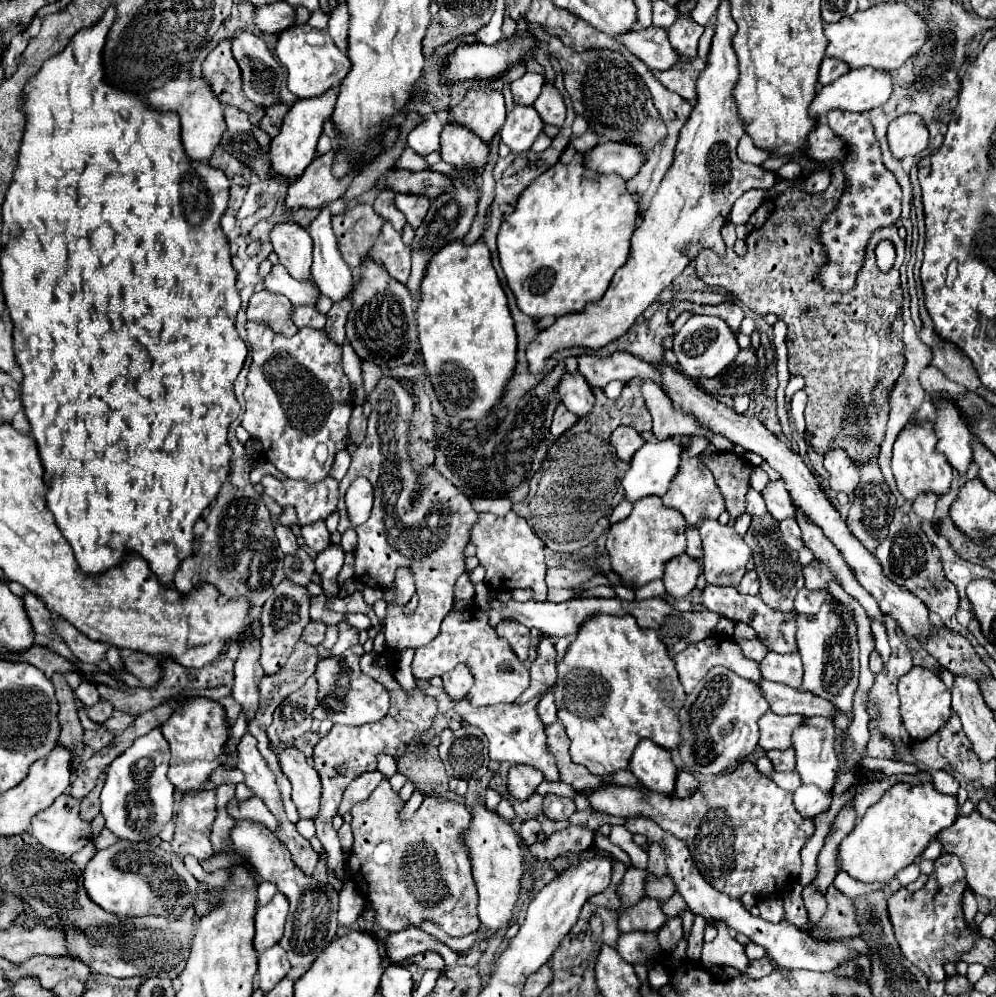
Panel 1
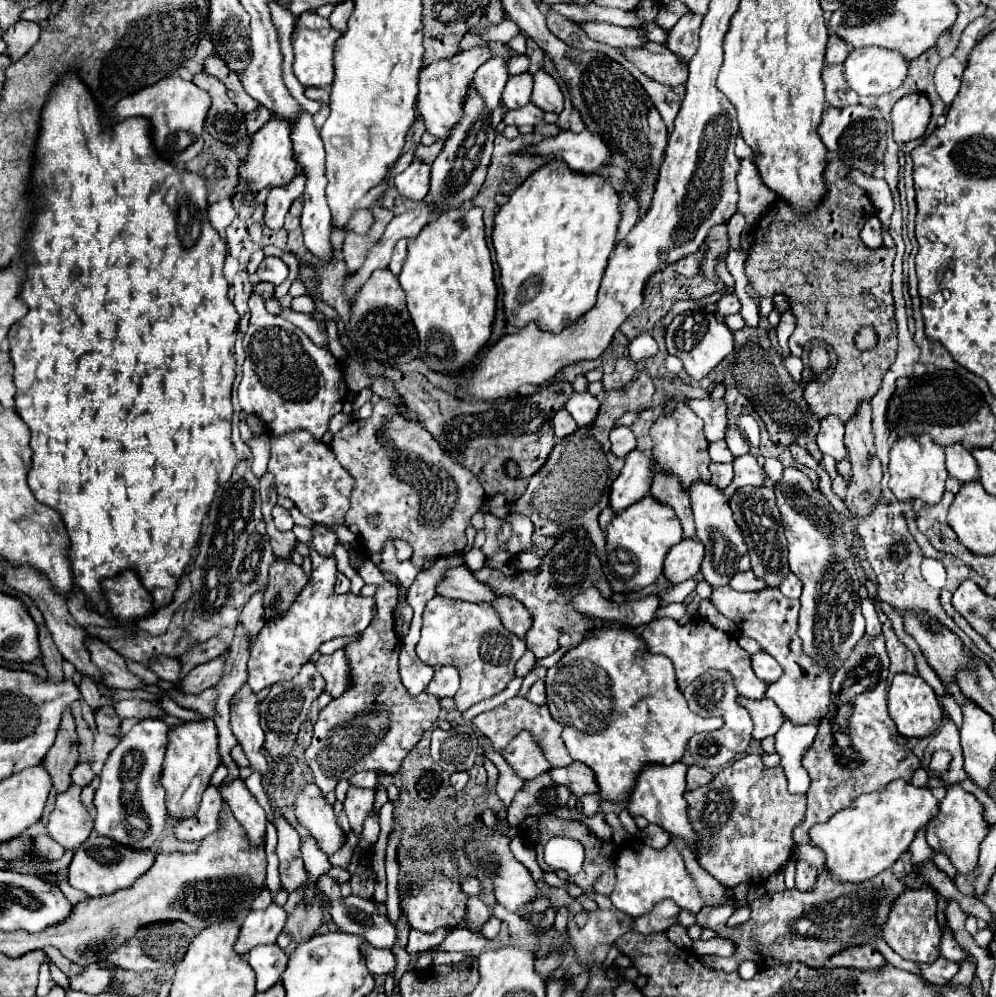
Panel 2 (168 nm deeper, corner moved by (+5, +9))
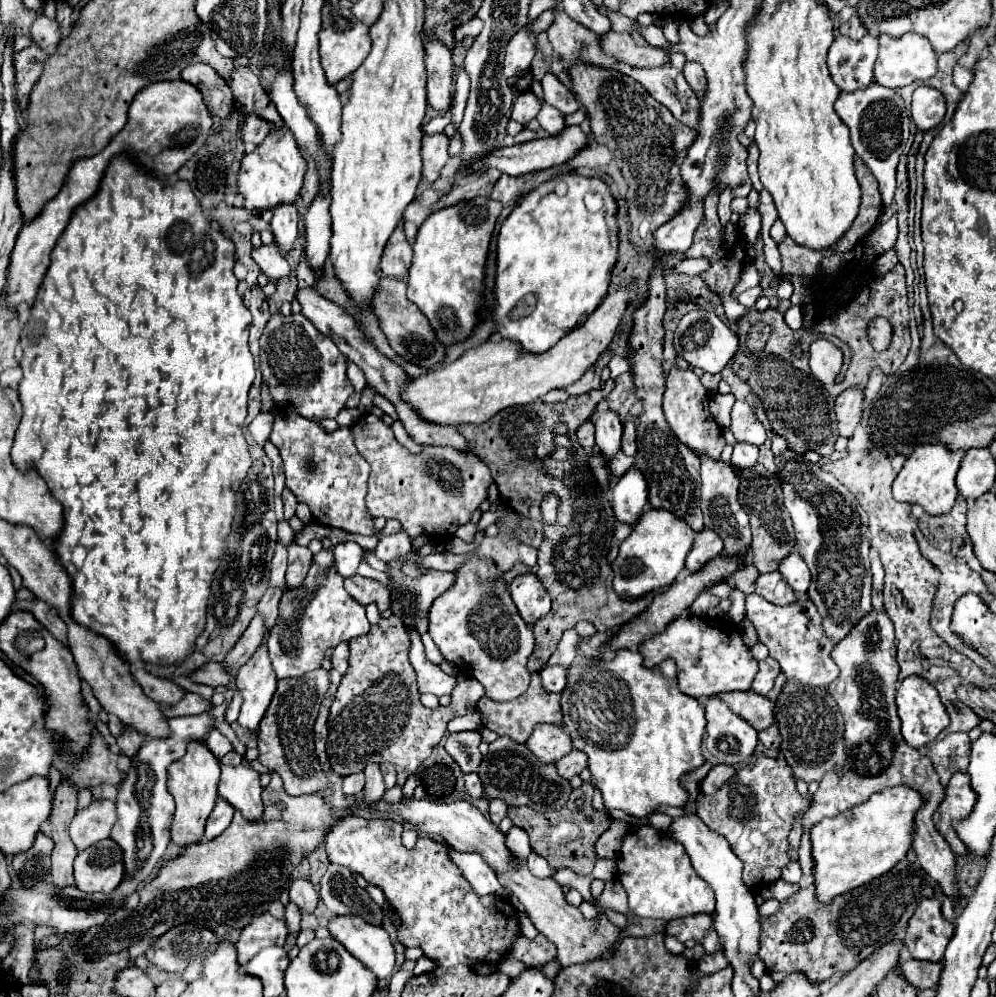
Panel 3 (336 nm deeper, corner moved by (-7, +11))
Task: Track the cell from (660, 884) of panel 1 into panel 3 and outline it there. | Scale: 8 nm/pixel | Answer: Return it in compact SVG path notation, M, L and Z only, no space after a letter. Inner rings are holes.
M652 826L628 828L622 840L616 868L618 868L616 876L628 894L630 910L636 916L674 920L714 912L714 892L694 872L684 846L674 838L666 840L666 836L654 830Z

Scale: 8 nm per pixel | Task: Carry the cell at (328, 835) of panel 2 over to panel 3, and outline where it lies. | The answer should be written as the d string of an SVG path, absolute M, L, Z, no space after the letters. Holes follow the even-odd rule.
M360 816L342 818L326 836L326 852L332 864L346 866L360 874L368 884L382 888L390 910L400 918L398 942L418 946L426 958L442 968L470 962L500 964L514 938L520 938L518 910L508 898L478 896L462 878L462 872L450 862L440 840L418 838L412 850L402 846L402 824L394 820L364 820Z

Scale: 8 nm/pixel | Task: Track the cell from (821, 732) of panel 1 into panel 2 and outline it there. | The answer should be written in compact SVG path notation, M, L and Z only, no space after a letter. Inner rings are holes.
M730 586L712 588L710 602L718 608L718 612L730 618L744 636L754 638L762 646L762 650L770 652L784 668L784 676L770 684L766 690L766 696L780 706L784 716L788 716L794 726L806 726L816 720L824 720L828 716L828 706L832 700L830 672L802 652L800 638L796 636L800 602L782 596L782 592L776 588L764 588L762 592L734 592L734 588Z

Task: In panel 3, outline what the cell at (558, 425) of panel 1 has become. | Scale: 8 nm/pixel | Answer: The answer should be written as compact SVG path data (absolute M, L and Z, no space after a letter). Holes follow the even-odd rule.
M586 422L586 424L580 426L580 430L578 430L578 442L584 448L592 448L594 446L594 424L592 422Z

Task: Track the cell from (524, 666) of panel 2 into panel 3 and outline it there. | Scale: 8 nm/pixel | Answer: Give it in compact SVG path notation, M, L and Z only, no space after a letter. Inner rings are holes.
M532 674L532 682L526 690L526 694L510 700L510 702L494 702L486 696L478 700L478 710L482 714L482 724L496 732L498 736L510 736L514 742L524 742L536 724L540 722L550 722L550 724L562 724L562 710L560 710L560 696L550 694L544 690L538 674Z

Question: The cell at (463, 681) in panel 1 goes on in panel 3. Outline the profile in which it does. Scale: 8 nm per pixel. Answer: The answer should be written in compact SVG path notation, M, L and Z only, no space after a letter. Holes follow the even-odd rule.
M410 630L410 640L412 640L412 648L410 648L410 662L418 674L418 690L420 694L450 694L452 688L456 686L456 678L442 672L442 668L438 664L432 664L426 654L424 654L424 646L420 646L420 636Z

